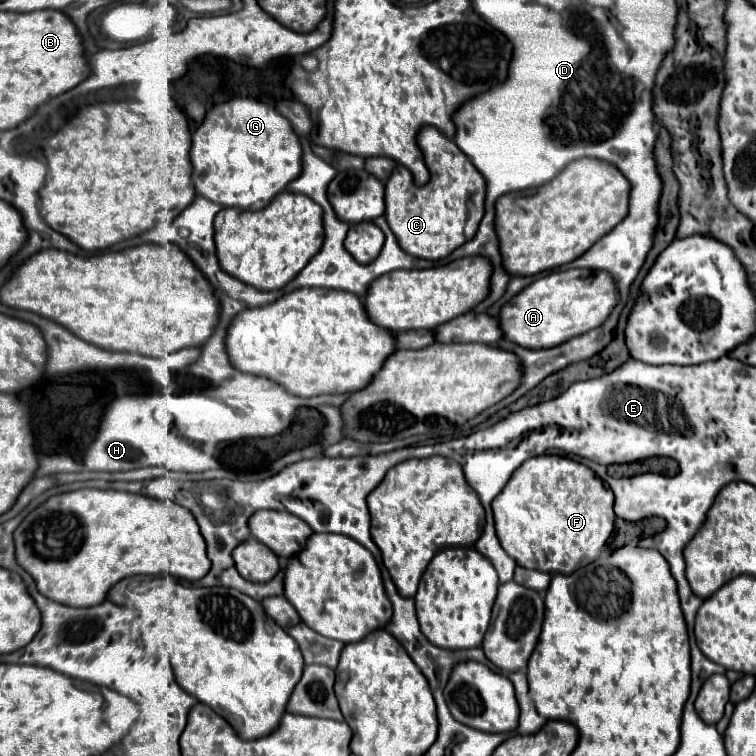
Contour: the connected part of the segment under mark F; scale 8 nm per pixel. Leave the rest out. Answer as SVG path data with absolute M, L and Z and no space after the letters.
M541 455L523 463L511 477L511 483L503 489L503 495L493 501L493 515L497 537L519 567L563 575L595 561L601 555L601 549L611 537L615 525L613 491L589 467L559 455Z

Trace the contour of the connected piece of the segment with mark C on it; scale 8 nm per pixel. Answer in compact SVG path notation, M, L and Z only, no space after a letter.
M423 127L417 141L431 171L431 181L417 187L411 171L397 165L385 185L385 217L403 251L413 257L437 261L451 255L477 233L485 213L485 179L469 157L439 129Z

